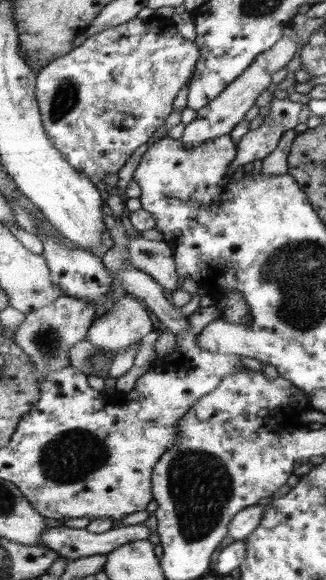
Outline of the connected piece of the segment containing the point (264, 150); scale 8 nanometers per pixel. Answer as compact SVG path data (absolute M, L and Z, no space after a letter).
M273 98L271 111L264 117L263 124L245 133L236 144L235 165L247 165L267 157L280 143L283 133L306 123L309 110L306 103L287 98Z

